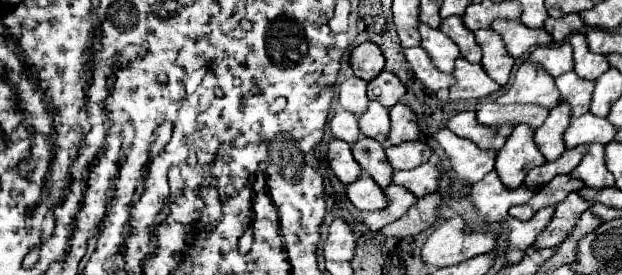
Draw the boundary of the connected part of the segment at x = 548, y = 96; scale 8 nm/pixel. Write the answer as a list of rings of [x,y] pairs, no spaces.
[[[522,63],[518,67],[518,73],[514,75],[514,81],[506,93],[502,93],[496,99],[498,105],[508,103],[534,103],[552,109],[556,103],[560,103],[560,91],[556,91],[554,77],[550,77],[542,67],[536,67],[536,63]]]

